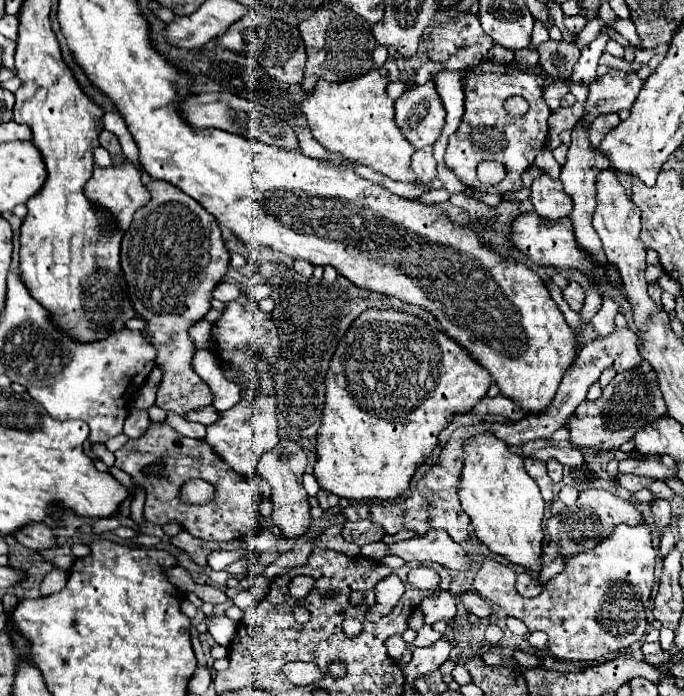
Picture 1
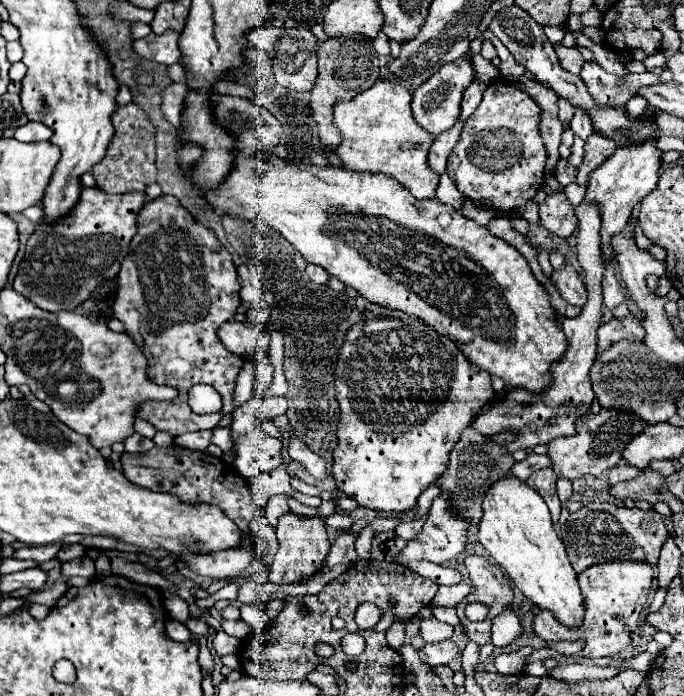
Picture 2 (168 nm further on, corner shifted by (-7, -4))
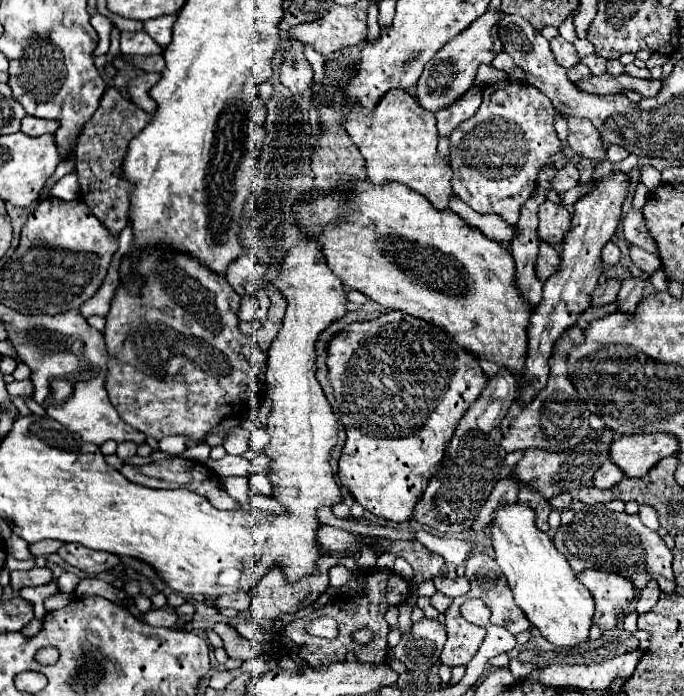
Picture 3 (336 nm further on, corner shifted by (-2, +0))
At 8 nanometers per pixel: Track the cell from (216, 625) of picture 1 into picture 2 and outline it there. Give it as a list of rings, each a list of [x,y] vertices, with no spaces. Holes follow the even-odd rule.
[[[188,618],[188,620],[184,620],[184,626],[192,634],[198,634],[198,636],[206,636],[210,632],[210,628],[208,628],[208,624],[204,620],[192,620],[192,618]]]

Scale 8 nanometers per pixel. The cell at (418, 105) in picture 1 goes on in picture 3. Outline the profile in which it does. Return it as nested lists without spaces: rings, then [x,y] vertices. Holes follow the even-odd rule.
[[[489,10],[487,14],[483,14],[483,18],[475,20],[467,30],[463,30],[463,34],[459,34],[459,38],[447,42],[447,46],[443,46],[443,50],[439,50],[439,54],[435,54],[435,58],[427,64],[427,70],[423,70],[423,74],[417,82],[415,98],[421,108],[425,108],[429,112],[439,112],[439,110],[451,106],[453,102],[457,102],[473,86],[477,68],[481,64],[491,64],[495,52],[501,50],[501,42],[497,36],[497,22],[499,22],[499,16]]]

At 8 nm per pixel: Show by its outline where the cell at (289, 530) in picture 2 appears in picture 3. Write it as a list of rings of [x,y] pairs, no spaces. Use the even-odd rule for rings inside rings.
[[[325,550],[321,552],[319,556],[319,562],[317,562],[317,570],[319,574],[309,574],[309,576],[303,576],[299,578],[297,582],[289,582],[283,574],[283,570],[279,566],[273,566],[273,570],[269,570],[263,580],[259,582],[259,586],[255,588],[253,592],[253,604],[251,604],[251,616],[253,616],[253,624],[261,626],[261,628],[267,628],[275,618],[281,618],[283,614],[293,614],[297,612],[299,608],[307,606],[311,600],[317,600],[329,586],[329,576],[327,576],[327,570],[331,566],[337,566],[337,564],[345,564],[347,568],[353,568],[353,558],[351,556],[337,556],[337,554],[327,554]]]

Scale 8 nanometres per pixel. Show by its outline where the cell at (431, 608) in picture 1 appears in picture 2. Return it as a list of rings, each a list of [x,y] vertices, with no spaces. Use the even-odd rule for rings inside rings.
[[[466,580],[460,582],[460,584],[454,584],[454,586],[440,586],[432,604],[434,606],[444,606],[444,608],[458,606],[470,592],[472,592],[472,586]]]

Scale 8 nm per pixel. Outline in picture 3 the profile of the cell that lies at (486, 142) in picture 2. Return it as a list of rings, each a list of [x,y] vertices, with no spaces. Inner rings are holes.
[[[503,80],[497,84],[489,84],[483,88],[483,102],[467,122],[461,122],[453,134],[449,136],[449,150],[451,150],[451,186],[453,194],[459,196],[465,204],[469,204],[479,214],[499,214],[505,218],[507,224],[515,224],[519,218],[519,208],[535,190],[535,180],[539,168],[547,164],[547,158],[559,152],[561,142],[553,128],[555,106],[551,100],[535,90],[531,84]]]

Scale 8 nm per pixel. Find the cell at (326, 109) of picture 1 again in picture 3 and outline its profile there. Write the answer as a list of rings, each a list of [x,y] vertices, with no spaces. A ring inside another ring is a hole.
[[[391,88],[387,94],[381,96],[377,106],[373,108],[371,114],[365,114],[361,108],[353,108],[351,114],[345,118],[345,130],[349,132],[351,140],[359,148],[361,156],[365,158],[365,170],[367,178],[375,184],[381,184],[383,180],[393,180],[409,186],[411,190],[423,194],[435,208],[443,210],[447,208],[447,200],[453,194],[451,192],[451,168],[449,160],[439,160],[437,156],[437,128],[435,128],[435,116],[427,114],[411,94],[407,94],[401,88]]]

